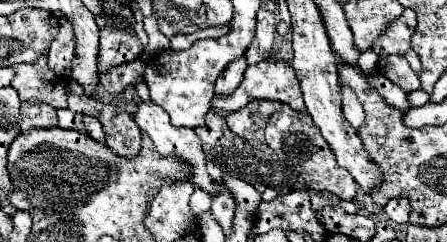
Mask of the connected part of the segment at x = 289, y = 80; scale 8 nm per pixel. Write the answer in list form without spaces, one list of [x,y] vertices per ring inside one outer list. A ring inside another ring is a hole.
[[[266,59],[266,61],[258,63],[258,65],[248,65],[248,69],[244,73],[244,79],[236,87],[234,95],[226,95],[226,99],[212,99],[210,105],[212,105],[212,109],[218,109],[218,111],[236,111],[236,109],[244,107],[246,103],[250,103],[252,99],[282,101],[282,103],[288,103],[296,111],[306,111],[304,99],[302,99],[302,91],[300,91],[300,83],[296,79],[296,73],[294,73],[294,69],[286,61]]]

